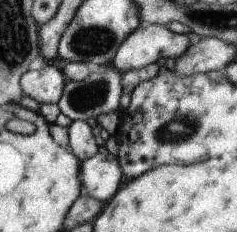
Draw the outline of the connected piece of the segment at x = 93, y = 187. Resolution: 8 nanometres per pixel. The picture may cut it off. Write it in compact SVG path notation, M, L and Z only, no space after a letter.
M98 152L81 162L80 181L83 194L106 204L120 188L121 172L116 156Z

